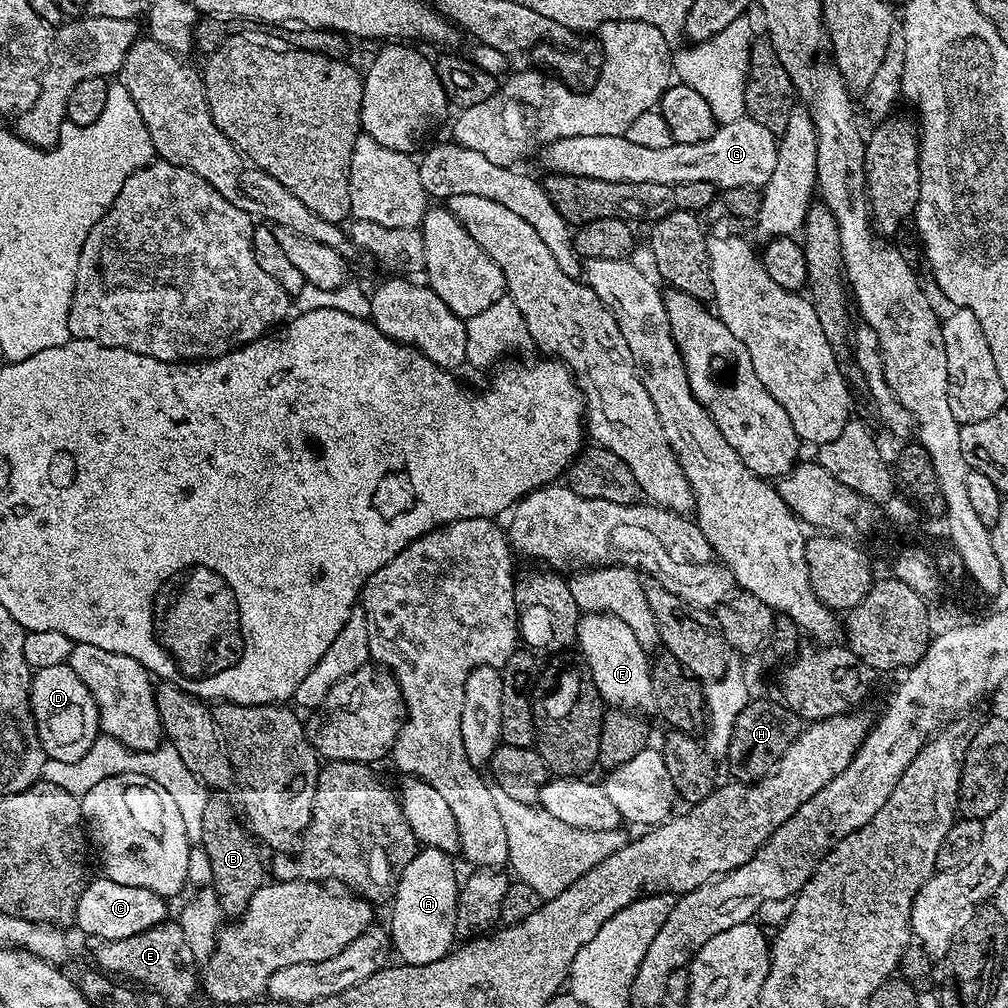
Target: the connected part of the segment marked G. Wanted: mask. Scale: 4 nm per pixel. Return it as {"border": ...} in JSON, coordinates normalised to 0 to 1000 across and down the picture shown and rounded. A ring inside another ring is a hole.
{"border":[[[735,117],[711,126],[710,132],[700,141],[688,143],[667,142],[655,149],[642,145],[632,145],[617,135],[574,135],[551,139],[538,148],[540,163],[548,173],[558,175],[580,175],[614,183],[633,181],[704,181],[711,188],[748,187],[757,188],[764,173],[768,173],[768,163],[772,150],[772,136],[760,125]]]}

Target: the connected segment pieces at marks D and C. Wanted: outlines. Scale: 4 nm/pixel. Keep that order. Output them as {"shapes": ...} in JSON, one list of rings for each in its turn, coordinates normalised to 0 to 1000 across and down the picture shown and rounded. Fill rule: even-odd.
{"shapes":[[[[67,658],[37,663],[28,683],[30,714],[36,717],[34,729],[42,736],[44,749],[58,756],[77,756],[97,729],[95,697],[85,681]]],[[[106,871],[90,872],[77,895],[77,903],[73,914],[74,920],[84,925],[84,930],[96,933],[112,933],[113,931],[129,931],[133,927],[141,927],[153,919],[164,916],[168,912],[167,897],[164,890],[137,879],[121,879]]]]}

